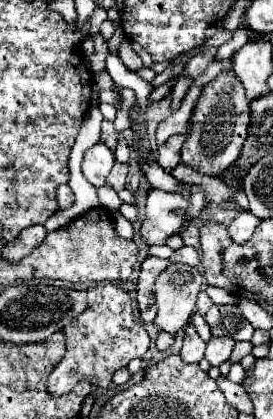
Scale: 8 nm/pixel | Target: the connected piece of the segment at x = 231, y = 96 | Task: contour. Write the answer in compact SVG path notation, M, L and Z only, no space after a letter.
M221 72L215 80L205 84L191 116L191 130L183 142L181 162L209 176L219 176L229 168L243 150L249 128L249 100L241 80L231 72Z

